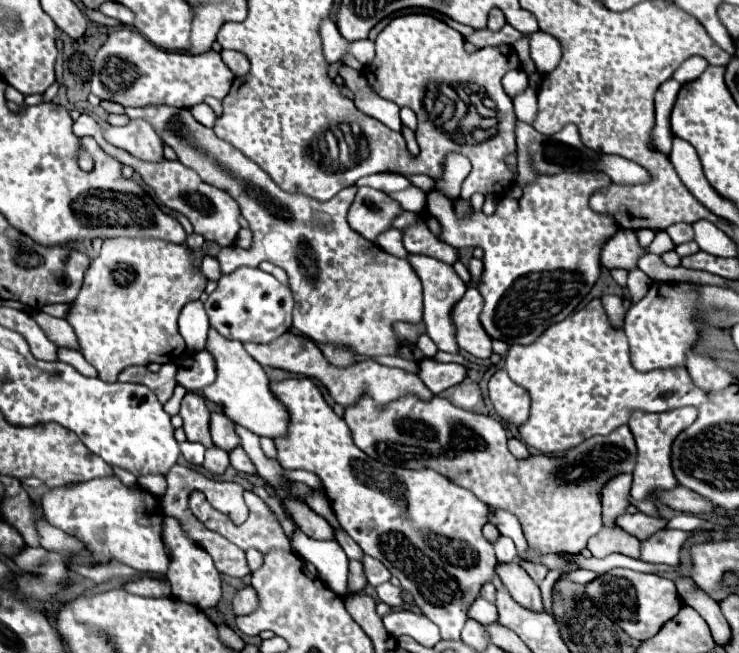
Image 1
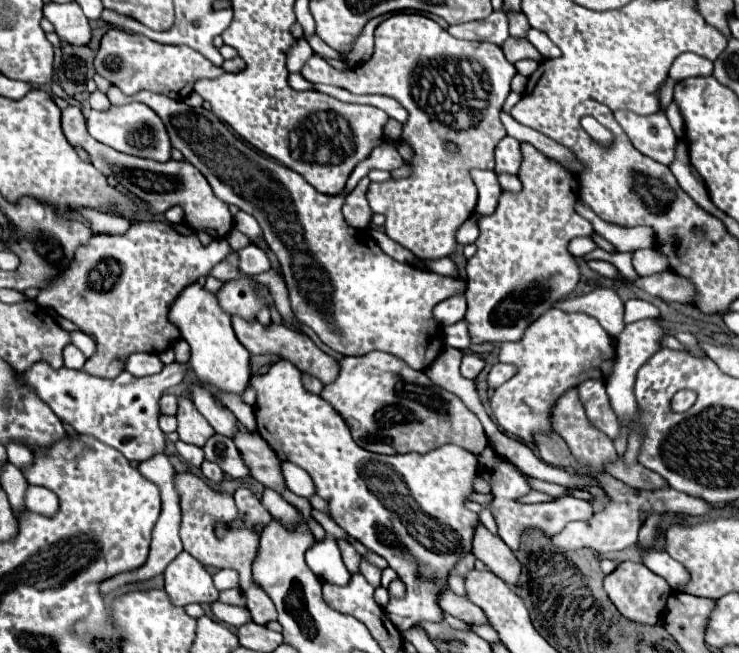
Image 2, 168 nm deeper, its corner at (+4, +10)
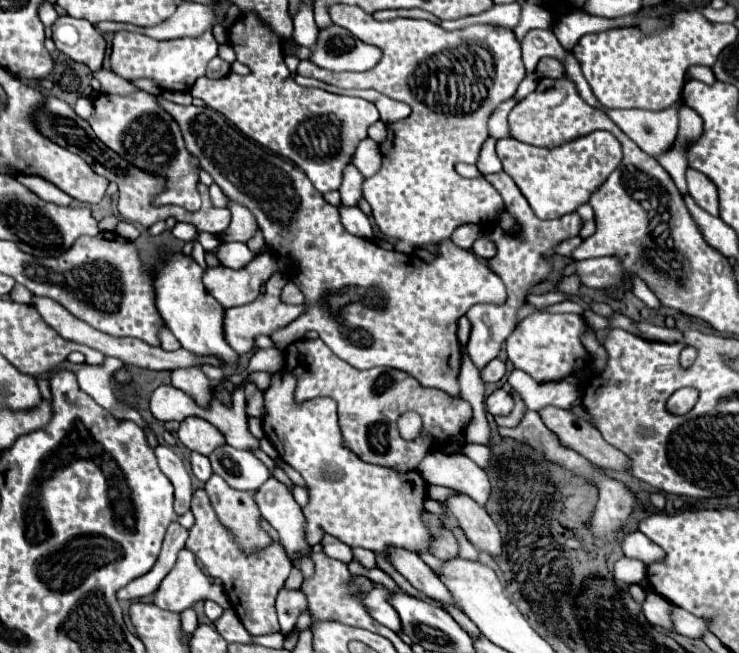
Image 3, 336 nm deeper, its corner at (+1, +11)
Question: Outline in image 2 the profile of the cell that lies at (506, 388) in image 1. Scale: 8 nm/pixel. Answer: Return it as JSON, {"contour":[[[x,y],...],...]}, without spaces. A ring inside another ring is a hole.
{"contour":[[[496,363],[490,373],[488,373],[488,387],[490,389],[498,389],[502,383],[506,383],[512,375],[516,373],[516,367],[512,365],[504,365],[504,363]]]}

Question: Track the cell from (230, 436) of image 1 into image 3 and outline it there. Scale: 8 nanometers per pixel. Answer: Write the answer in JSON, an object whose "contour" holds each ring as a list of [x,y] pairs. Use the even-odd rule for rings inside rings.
{"contour":[[[223,446],[215,448],[209,460],[213,472],[219,474],[223,480],[227,480],[227,484],[235,490],[255,492],[269,478],[267,466],[259,458],[255,458],[249,450]]]}

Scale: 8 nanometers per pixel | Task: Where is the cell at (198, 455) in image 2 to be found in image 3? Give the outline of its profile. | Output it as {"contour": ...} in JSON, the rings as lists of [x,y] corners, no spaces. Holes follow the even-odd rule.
{"contour":[[[191,454],[191,468],[193,468],[193,474],[201,480],[201,482],[207,482],[213,474],[211,470],[211,464],[209,464],[209,458],[203,456],[203,454]]]}

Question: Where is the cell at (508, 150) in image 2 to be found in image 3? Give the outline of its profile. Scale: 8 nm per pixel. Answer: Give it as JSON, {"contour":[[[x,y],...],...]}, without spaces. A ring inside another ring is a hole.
{"contour":[[[591,132],[589,136],[553,148],[537,148],[511,138],[501,138],[497,140],[497,156],[503,162],[503,172],[513,178],[535,216],[541,220],[561,218],[587,204],[591,194],[599,190],[623,158],[619,142],[609,132]]]}

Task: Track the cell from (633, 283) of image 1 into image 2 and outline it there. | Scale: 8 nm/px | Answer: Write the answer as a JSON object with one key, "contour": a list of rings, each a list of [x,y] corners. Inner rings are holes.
{"contour":[[[640,249],[640,251],[634,251],[632,265],[638,271],[638,275],[644,277],[644,275],[652,275],[668,269],[668,259],[656,249]]]}

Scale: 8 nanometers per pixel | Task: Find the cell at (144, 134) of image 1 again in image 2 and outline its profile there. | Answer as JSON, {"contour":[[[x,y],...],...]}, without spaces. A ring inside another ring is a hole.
{"contour":[[[128,103],[122,107],[110,107],[108,111],[84,111],[86,115],[86,123],[88,123],[88,133],[120,151],[120,153],[128,153],[128,155],[136,155],[136,157],[146,157],[146,159],[156,159],[156,161],[168,161],[170,159],[170,139],[168,133],[164,129],[164,123],[160,121],[160,117],[144,103]]]}

